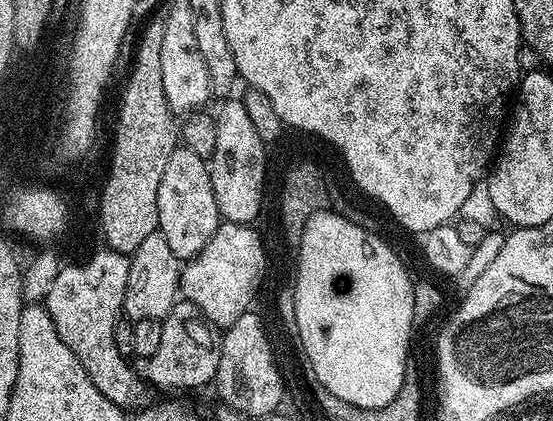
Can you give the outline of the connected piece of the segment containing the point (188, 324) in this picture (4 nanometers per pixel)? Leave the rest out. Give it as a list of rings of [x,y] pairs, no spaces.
[[[180,299],[176,305],[162,318],[162,340],[158,343],[158,351],[154,355],[143,358],[138,372],[149,385],[160,389],[200,389],[203,385],[211,386],[216,379],[218,359],[220,358],[220,338],[217,326],[202,315],[202,311],[194,303]]]

